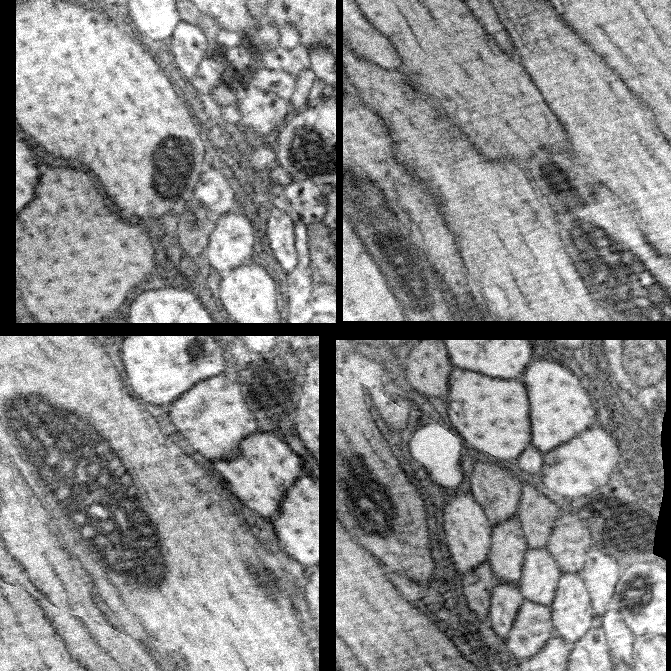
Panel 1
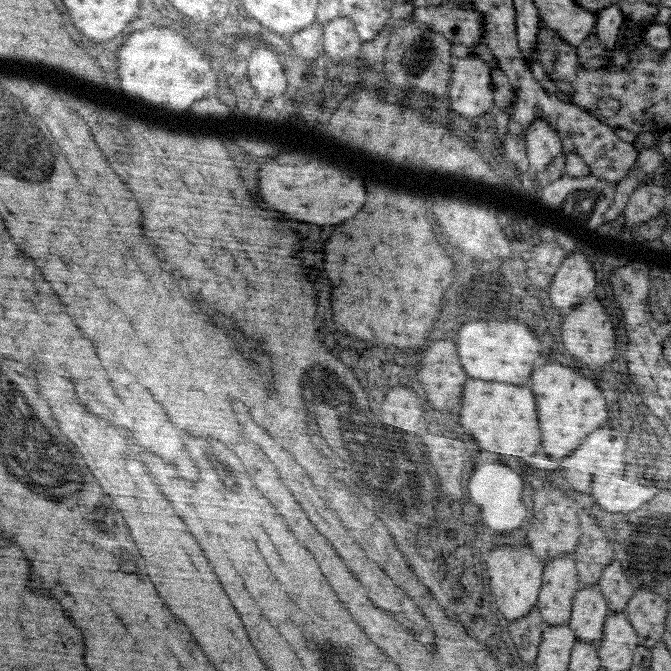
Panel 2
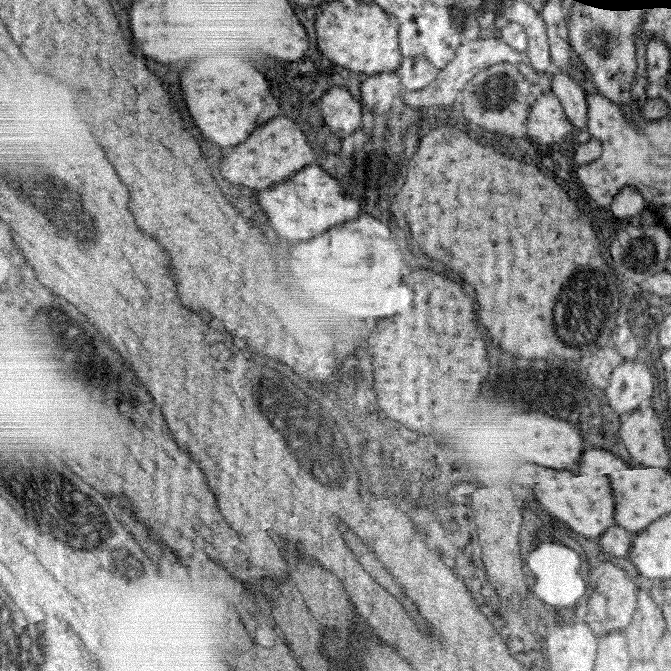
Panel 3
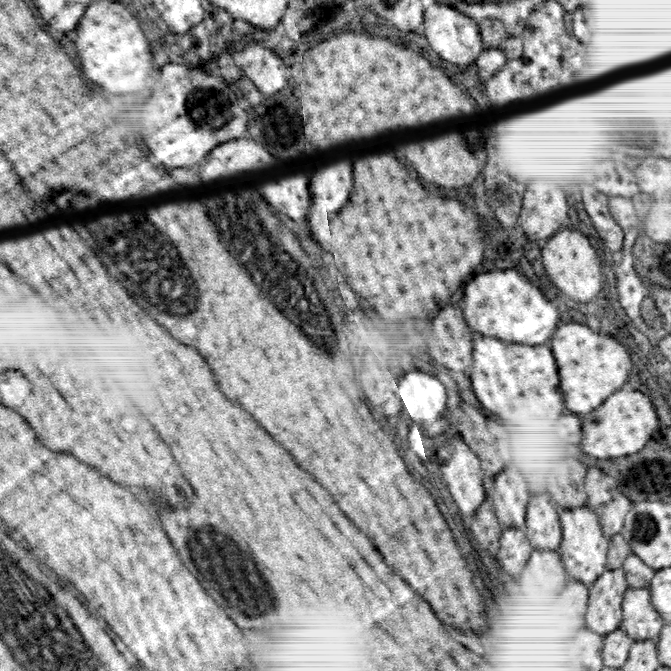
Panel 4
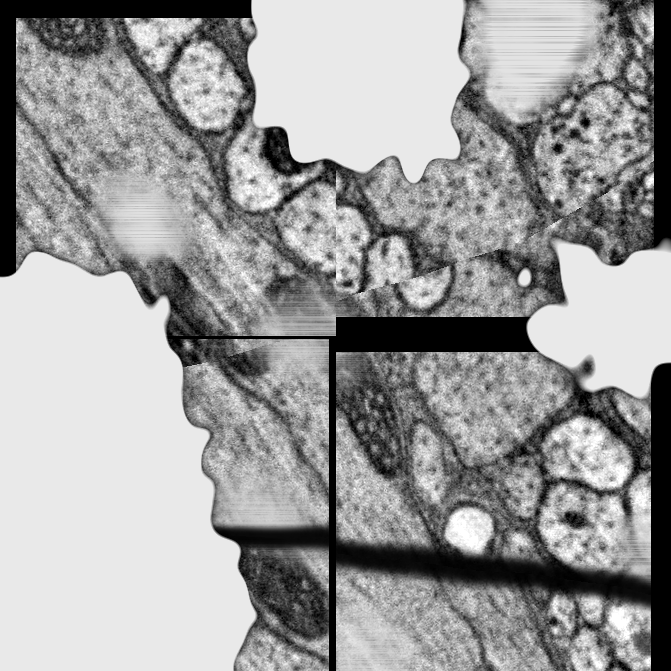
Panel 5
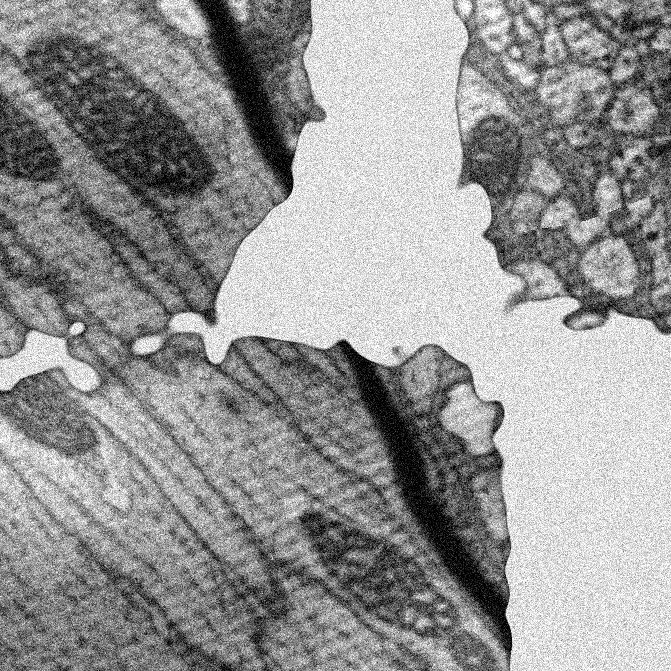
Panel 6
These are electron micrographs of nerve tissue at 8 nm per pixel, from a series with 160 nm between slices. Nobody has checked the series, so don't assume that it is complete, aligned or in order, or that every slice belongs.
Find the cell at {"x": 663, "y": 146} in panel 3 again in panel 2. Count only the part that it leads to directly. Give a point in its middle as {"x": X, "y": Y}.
{"x": 653, "y": 92}

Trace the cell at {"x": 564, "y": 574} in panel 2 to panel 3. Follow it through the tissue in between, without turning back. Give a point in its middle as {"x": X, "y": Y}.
{"x": 613, "y": 656}

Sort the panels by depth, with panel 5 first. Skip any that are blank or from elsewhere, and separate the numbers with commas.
5, 4, 1, 6, 2, 3

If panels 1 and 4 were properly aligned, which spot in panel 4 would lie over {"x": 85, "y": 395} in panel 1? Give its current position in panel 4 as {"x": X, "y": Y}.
{"x": 98, "y": 162}

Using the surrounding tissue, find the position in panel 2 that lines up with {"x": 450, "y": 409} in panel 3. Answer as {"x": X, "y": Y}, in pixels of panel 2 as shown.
{"x": 390, "y": 327}

